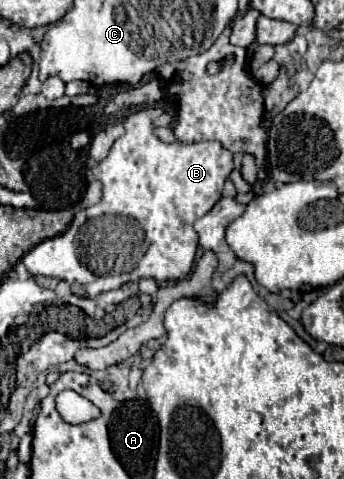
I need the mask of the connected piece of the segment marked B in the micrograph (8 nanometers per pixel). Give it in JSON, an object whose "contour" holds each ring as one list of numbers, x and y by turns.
{"contour":[[160,107,139,109,123,121,125,135,115,141,107,159,93,169,93,175,103,183,101,201,77,213,63,235,41,241,21,259,29,275,65,279,71,283,75,295,79,297,97,297,99,293,119,289,123,283,139,281,141,277,177,281,189,275,199,241,193,223,221,199,223,183,233,171,233,153,219,141,205,141,195,145,159,141,153,135,153,119,162,110]]}

